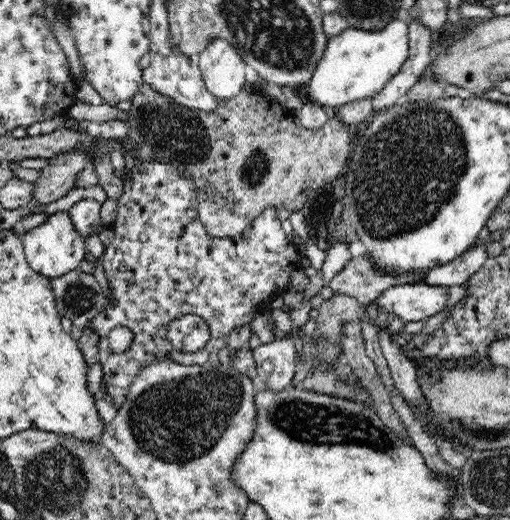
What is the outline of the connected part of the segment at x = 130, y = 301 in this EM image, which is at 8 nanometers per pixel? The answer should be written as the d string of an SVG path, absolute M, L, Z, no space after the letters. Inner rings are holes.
M151 159L151 161L145 161L145 163L138 162L132 167L130 180L125 180L122 187L122 194L118 200L118 209L116 221L113 223L114 240L107 245L104 254L102 255L102 265L108 279L111 295L113 295L113 301L107 302L102 312L99 312L87 325L86 329L94 329L94 332L98 335L98 356L99 363L103 366L103 377L101 383L106 389L105 401L113 403L115 409L119 409L125 399L127 399L127 393L129 393L129 387L135 379L135 375L138 375L139 369L143 368L146 364L153 364L157 361L176 361L183 366L200 366L207 369L215 369L220 365L219 351L222 347L227 346L227 337L231 331L235 331L237 327L241 325L247 325L253 321L253 317L257 315L257 311L261 303L265 303L269 296L282 294L284 288L290 283L291 273L295 270L302 268L301 256L297 246L293 243L292 238L285 235L282 229L282 222L278 216L278 209L274 207L266 207L261 215L258 215L256 219L251 221L251 224L240 234L239 238L215 238L209 235L200 221L198 216L199 200L197 199L197 186L193 182L191 176L183 176L177 167L173 167L169 163L160 163L157 159ZM181 315L198 315L201 319L204 319L209 326L210 340L205 344L205 347L195 352L179 351L173 348L173 344L167 340L167 325L170 321L173 321L175 317L181 317ZM125 326L130 330L133 336L133 341L129 344L129 347L122 352L115 352L109 345L108 335L114 327Z

